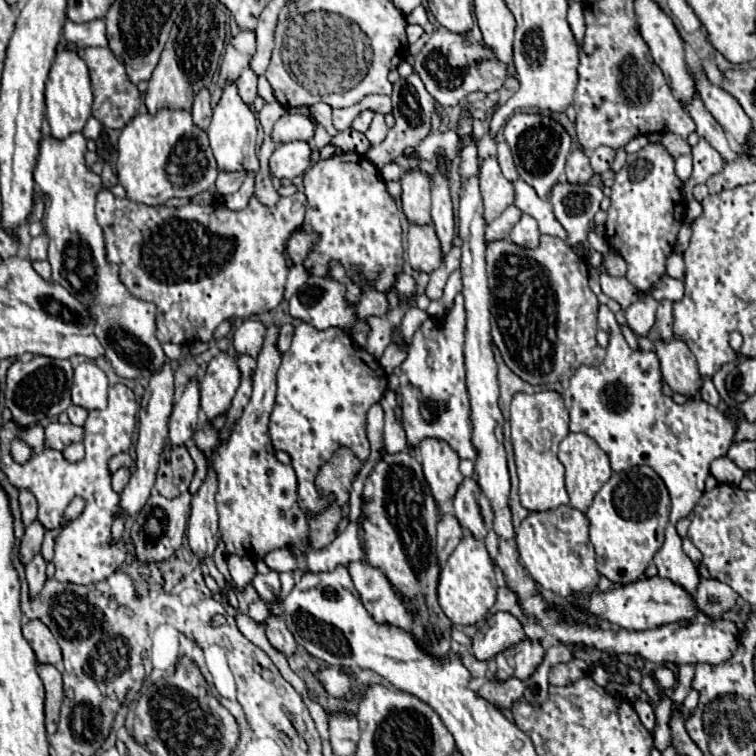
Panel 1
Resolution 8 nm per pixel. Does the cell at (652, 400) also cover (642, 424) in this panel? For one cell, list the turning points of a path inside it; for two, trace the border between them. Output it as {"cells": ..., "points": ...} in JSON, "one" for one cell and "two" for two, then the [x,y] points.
{"cells":"one","points":[[649,412]]}

